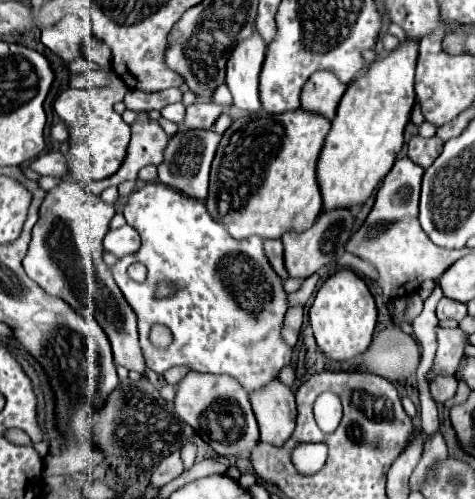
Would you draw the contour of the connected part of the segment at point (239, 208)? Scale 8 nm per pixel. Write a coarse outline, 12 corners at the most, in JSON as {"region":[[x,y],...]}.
{"region":[[320,113],[232,121],[208,211],[236,239],[322,213]]}

